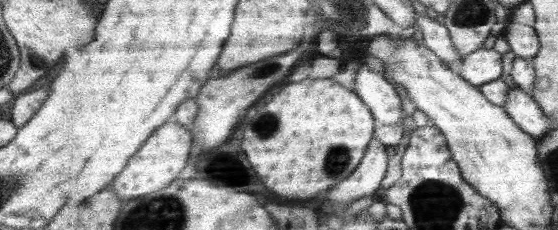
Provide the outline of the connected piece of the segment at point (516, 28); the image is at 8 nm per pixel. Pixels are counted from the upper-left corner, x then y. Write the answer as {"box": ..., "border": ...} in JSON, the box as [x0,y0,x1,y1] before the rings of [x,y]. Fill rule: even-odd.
{"box":[504,22,541,58],"border":[[[509,22],[504,35],[517,56],[535,58],[541,51],[541,35],[535,25]]]}

